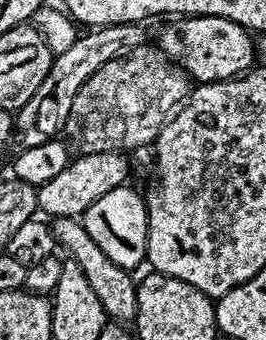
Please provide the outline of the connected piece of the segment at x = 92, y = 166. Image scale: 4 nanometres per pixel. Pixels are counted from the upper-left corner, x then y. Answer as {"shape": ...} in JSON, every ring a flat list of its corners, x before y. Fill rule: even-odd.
{"shape":[[88,151,85,154,84,157,75,156,56,177,37,188,38,208,43,214,50,215,49,218,80,217,94,201,129,180,130,165,123,152]]}

